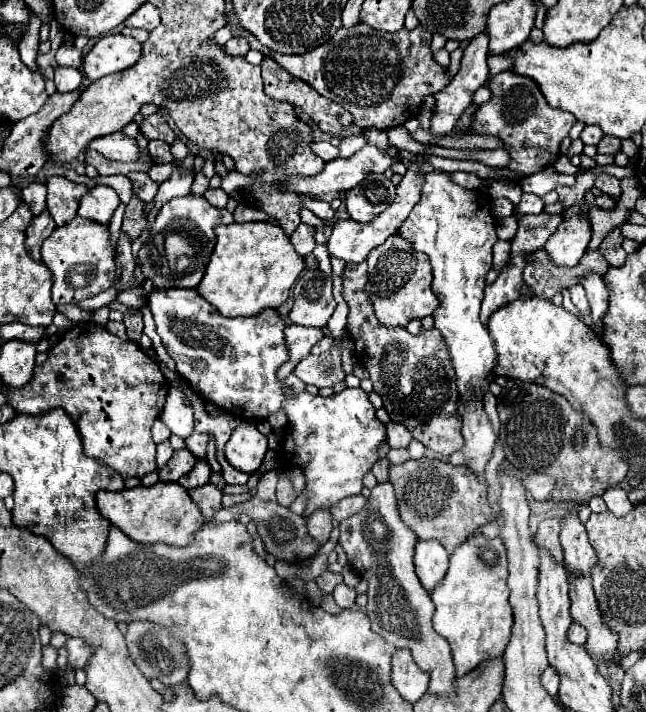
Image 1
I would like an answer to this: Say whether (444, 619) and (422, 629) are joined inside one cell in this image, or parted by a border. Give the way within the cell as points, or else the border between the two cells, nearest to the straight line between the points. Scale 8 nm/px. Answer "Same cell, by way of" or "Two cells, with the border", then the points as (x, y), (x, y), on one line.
Two cells, with the border (431, 595), (431, 600), (433, 600), (436, 608), (432, 619), (433, 628), (437, 634), (440, 634), (449, 641), (458, 677)

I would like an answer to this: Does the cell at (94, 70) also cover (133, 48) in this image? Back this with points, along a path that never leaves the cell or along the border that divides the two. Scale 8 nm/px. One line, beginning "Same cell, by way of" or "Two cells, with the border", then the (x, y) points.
Same cell, by way of (97, 74), (110, 56)

